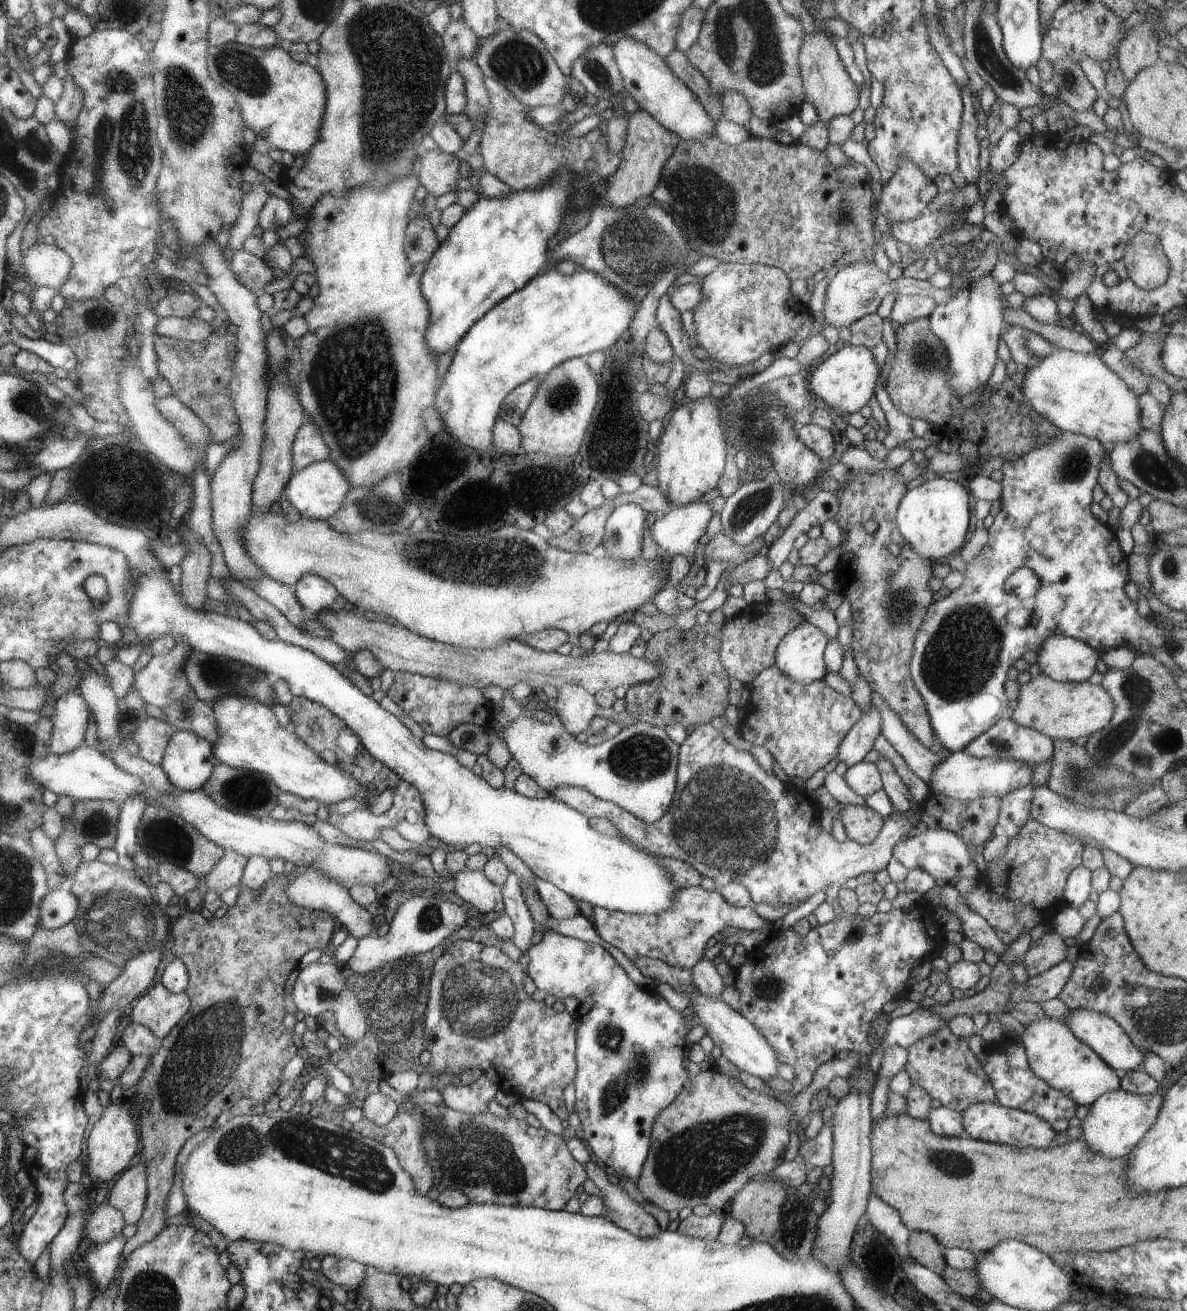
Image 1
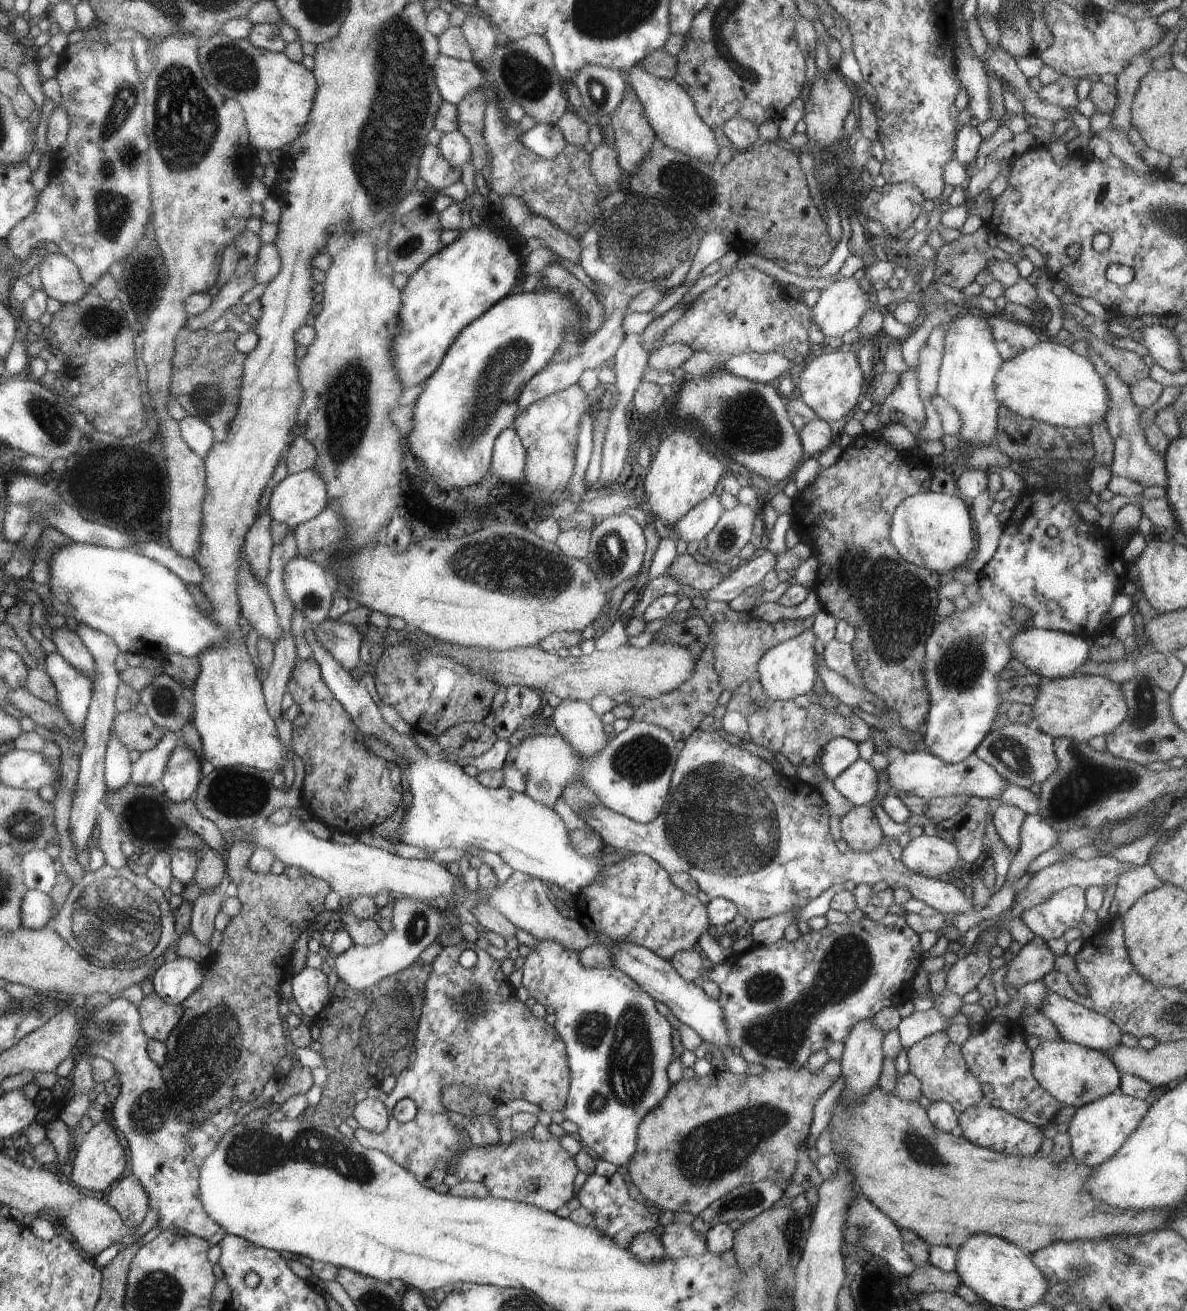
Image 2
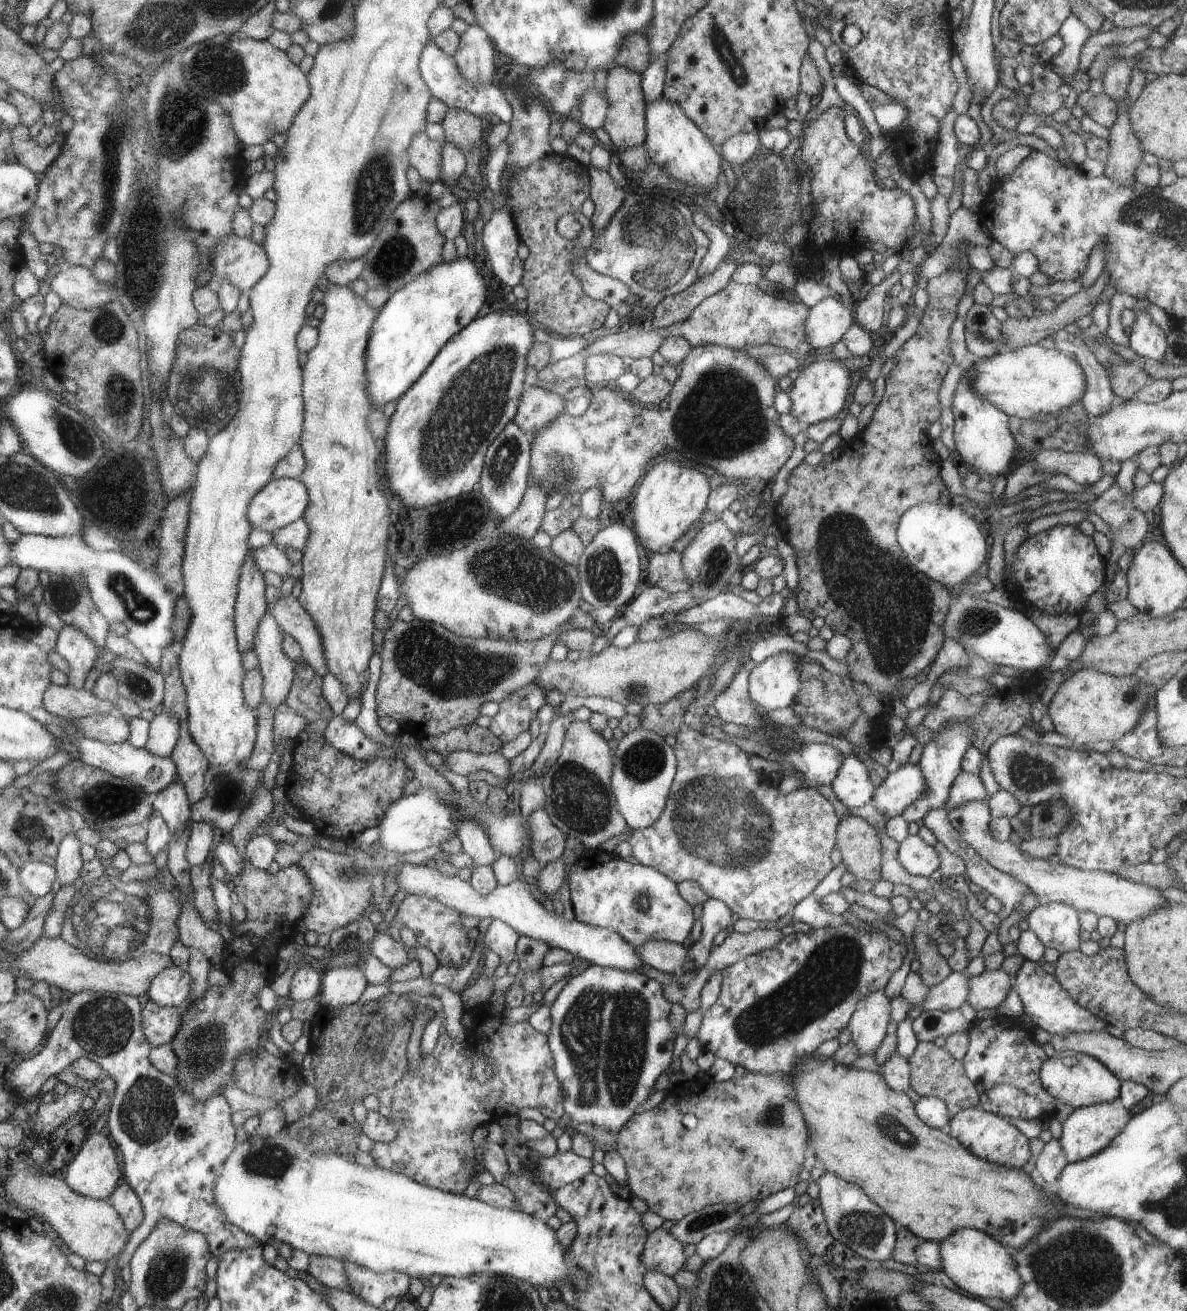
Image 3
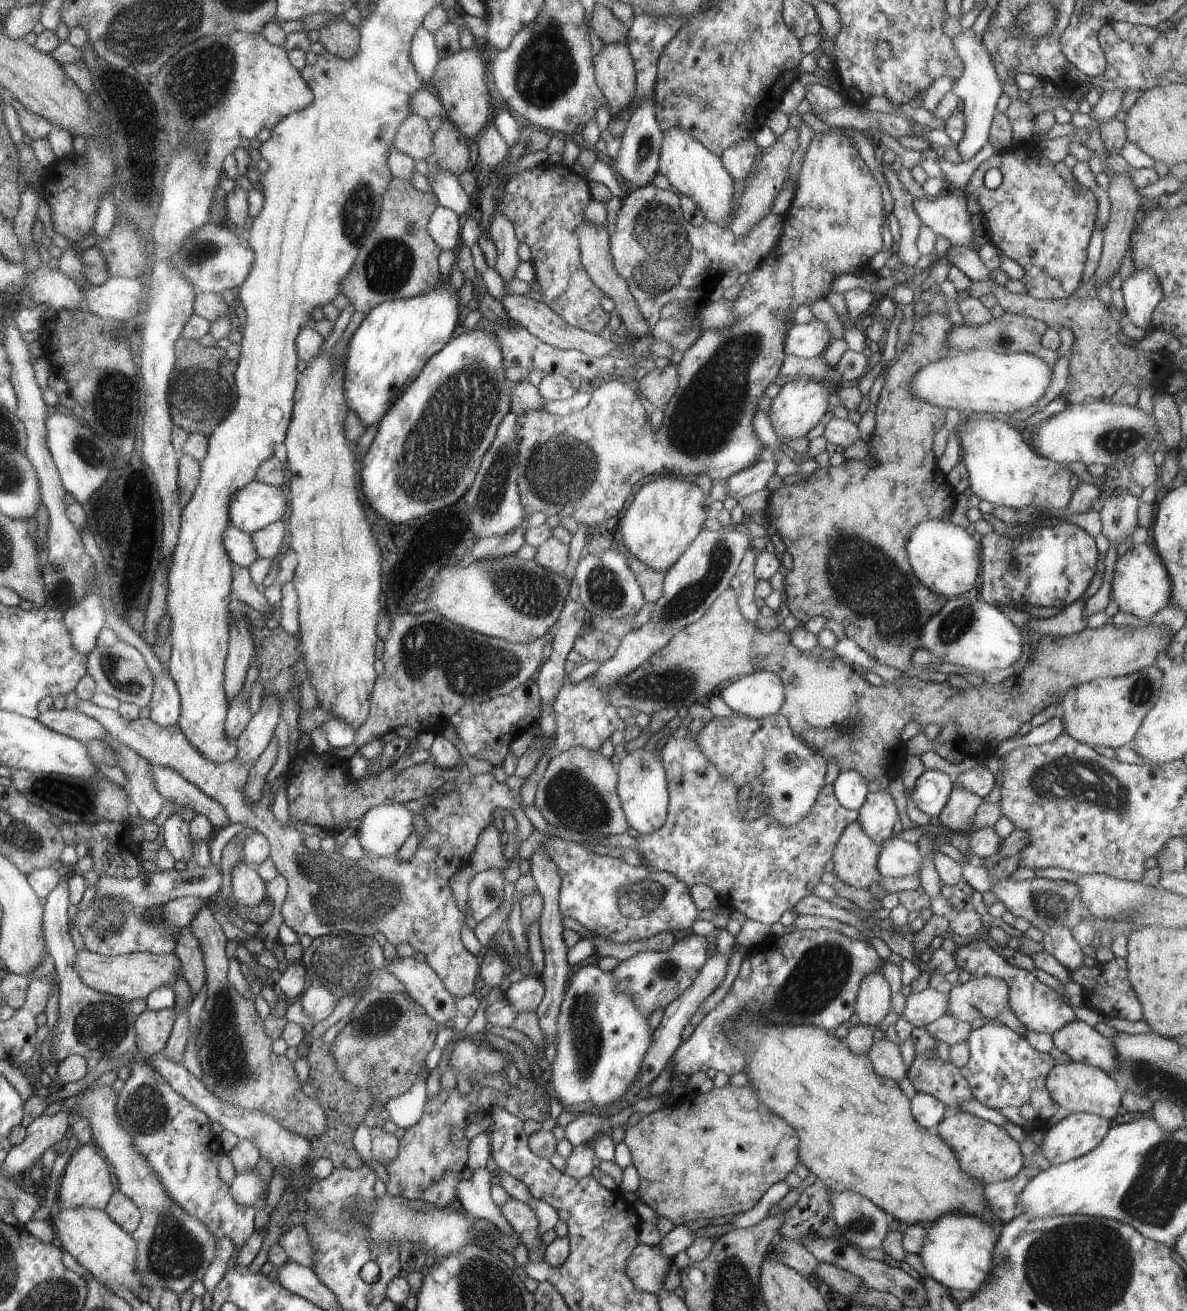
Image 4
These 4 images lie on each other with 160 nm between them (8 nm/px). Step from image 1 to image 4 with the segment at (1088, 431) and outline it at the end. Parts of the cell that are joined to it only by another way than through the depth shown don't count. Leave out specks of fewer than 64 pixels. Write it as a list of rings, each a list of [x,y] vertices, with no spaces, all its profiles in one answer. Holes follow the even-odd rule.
[[[968,350],[965,352],[956,352],[954,356],[936,360],[932,364],[928,364],[926,368],[922,368],[908,384],[910,392],[924,400],[930,402],[934,406],[940,406],[944,409],[954,409],[958,411],[962,417],[968,417],[972,414],[980,415],[996,414],[996,416],[1004,417],[1017,411],[1029,410],[1029,406],[1035,406],[1038,401],[1045,396],[1048,385],[1051,382],[1054,372],[1048,363],[1042,360],[1037,354],[1030,354],[1030,352],[1012,352],[1005,354],[998,354],[996,352],[986,350]]]

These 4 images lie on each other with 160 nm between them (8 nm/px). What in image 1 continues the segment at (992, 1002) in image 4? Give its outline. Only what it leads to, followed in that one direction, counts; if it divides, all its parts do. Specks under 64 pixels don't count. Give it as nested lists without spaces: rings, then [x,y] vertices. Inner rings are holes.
[[[1052,930],[1046,932],[1042,938],[1032,943],[1023,954],[1023,965],[1029,977],[1046,972],[1050,967],[1061,963],[1065,959],[1067,945],[1064,939]]]

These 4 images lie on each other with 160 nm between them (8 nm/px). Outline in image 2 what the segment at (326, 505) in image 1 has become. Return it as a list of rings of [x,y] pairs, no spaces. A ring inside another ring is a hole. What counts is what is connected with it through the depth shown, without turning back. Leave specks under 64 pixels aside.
[[[313,468],[282,475],[269,493],[268,515],[290,528],[298,527],[327,508],[327,485]]]

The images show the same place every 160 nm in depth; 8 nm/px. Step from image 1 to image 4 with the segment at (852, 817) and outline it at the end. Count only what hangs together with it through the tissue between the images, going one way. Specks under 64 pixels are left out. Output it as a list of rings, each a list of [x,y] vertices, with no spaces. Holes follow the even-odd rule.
[[[856,820],[848,824],[836,844],[832,862],[838,880],[854,889],[870,889],[883,878],[876,868],[882,848]]]

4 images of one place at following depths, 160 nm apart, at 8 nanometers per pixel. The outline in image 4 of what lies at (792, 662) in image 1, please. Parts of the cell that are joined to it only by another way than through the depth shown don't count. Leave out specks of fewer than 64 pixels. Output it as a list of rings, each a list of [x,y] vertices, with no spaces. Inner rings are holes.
[[[758,670],[750,676],[732,681],[732,684],[720,690],[719,696],[734,712],[750,719],[760,719],[780,713],[786,700],[786,690],[780,676]]]

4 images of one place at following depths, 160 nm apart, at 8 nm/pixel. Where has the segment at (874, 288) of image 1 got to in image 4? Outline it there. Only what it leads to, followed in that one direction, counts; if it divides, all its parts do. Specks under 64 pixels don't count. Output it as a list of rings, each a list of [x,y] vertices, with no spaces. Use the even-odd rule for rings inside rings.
[[[814,317],[808,324],[796,325],[789,328],[784,340],[786,355],[810,359],[829,352],[834,335],[826,323]]]

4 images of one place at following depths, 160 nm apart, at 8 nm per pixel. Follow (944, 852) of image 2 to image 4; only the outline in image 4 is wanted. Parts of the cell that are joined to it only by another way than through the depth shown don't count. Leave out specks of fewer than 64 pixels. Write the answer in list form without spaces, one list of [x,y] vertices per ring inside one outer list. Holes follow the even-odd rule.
[[[897,837],[881,846],[880,858],[876,868],[882,877],[898,878],[916,875],[920,872],[924,858],[918,844],[905,842]]]

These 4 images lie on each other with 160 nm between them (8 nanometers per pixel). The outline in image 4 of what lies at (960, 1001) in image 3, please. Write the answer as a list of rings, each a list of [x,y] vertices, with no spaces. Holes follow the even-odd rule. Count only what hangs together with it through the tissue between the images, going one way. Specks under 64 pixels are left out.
[[[926,988],[923,992],[911,993],[906,1000],[906,1008],[899,1015],[910,1022],[914,1029],[924,1027],[934,1020],[945,1016],[950,1004],[950,994]]]

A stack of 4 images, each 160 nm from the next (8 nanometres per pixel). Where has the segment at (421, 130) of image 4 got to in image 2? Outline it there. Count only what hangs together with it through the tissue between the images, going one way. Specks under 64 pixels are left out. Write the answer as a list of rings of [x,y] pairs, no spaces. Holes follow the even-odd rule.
[[[427,143],[423,147],[422,158],[419,160],[419,175],[440,191],[461,180],[461,171],[453,167],[440,152],[436,145]]]

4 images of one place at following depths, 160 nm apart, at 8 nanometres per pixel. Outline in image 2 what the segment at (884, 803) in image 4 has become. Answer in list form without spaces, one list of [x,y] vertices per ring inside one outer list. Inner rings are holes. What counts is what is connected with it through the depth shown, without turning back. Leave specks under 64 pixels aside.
[[[892,746],[889,750],[892,762],[887,767],[886,776],[891,786],[891,794],[916,795],[926,802],[938,797],[969,796],[986,799],[998,799],[1006,788],[1007,782],[989,764],[986,764],[976,753],[972,753],[959,763],[945,763],[926,751],[907,753]]]

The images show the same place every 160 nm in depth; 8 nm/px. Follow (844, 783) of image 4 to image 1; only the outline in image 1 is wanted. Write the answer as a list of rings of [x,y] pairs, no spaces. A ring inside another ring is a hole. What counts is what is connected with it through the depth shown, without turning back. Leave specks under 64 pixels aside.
[[[862,760],[848,767],[842,777],[856,794],[864,797],[870,796],[882,788],[879,768],[871,762]]]

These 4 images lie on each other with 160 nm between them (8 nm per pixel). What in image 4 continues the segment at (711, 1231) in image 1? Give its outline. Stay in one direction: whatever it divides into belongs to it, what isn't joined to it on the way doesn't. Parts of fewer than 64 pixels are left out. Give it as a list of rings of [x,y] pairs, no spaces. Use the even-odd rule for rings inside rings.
[[[638,1243],[633,1254],[628,1256],[626,1276],[630,1276],[638,1290],[657,1294],[672,1264],[672,1259],[660,1254],[660,1244],[648,1246]]]

